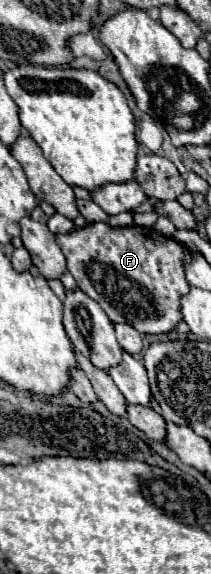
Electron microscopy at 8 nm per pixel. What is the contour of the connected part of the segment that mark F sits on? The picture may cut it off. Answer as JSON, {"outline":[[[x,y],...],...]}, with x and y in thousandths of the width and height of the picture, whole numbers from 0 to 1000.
{"outline":[[[427,389],[427,392],[389,395],[389,399],[351,399],[351,402],[332,402],[332,406],[265,409],[265,423],[284,427],[284,434],[294,434],[294,441],[303,441],[303,448],[313,448],[313,465],[322,465],[322,472],[351,479],[370,500],[379,500],[417,517],[436,517],[455,528],[474,528],[474,535],[502,542],[502,549],[521,552],[531,563],[607,563],[607,566],[626,566],[635,573],[654,573],[664,580],[796,580],[796,577],[834,573],[834,563],[863,556],[863,545],[853,545],[853,517],[863,517],[872,510],[891,510],[891,500],[900,500],[891,490],[882,490],[882,483],[872,483],[863,462],[872,462],[872,448],[891,448],[891,441],[910,441],[910,437],[891,437],[882,430],[863,430],[853,423],[834,423],[825,416],[777,413],[768,406],[749,406],[749,402],[720,399],[720,395],[654,395],[654,392],[626,392],[626,395],[521,395],[521,392],[502,392],[502,389]]]}

